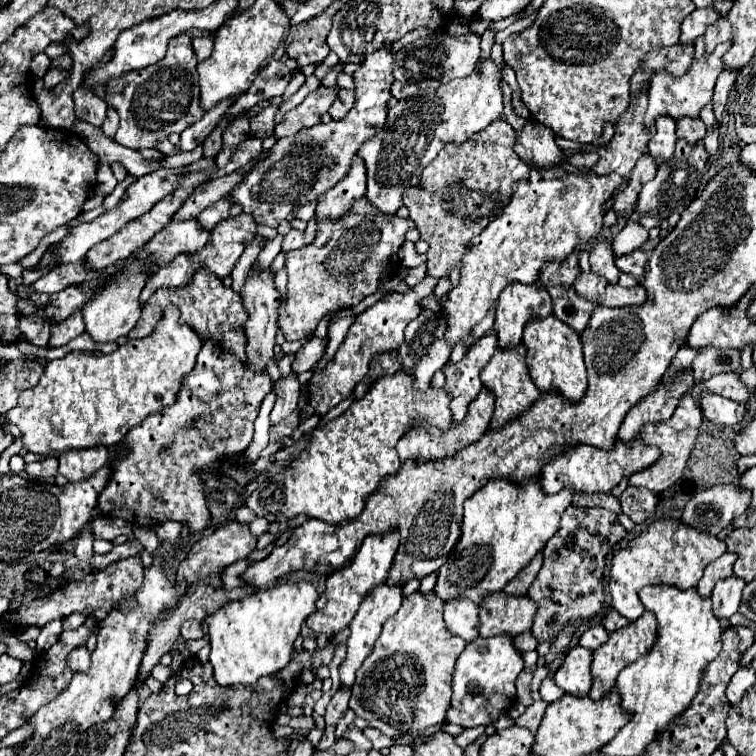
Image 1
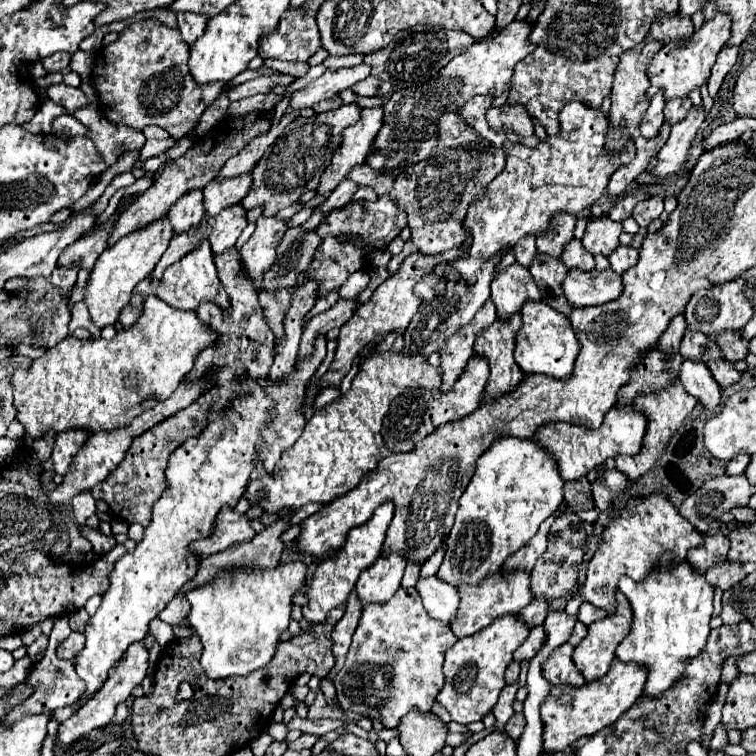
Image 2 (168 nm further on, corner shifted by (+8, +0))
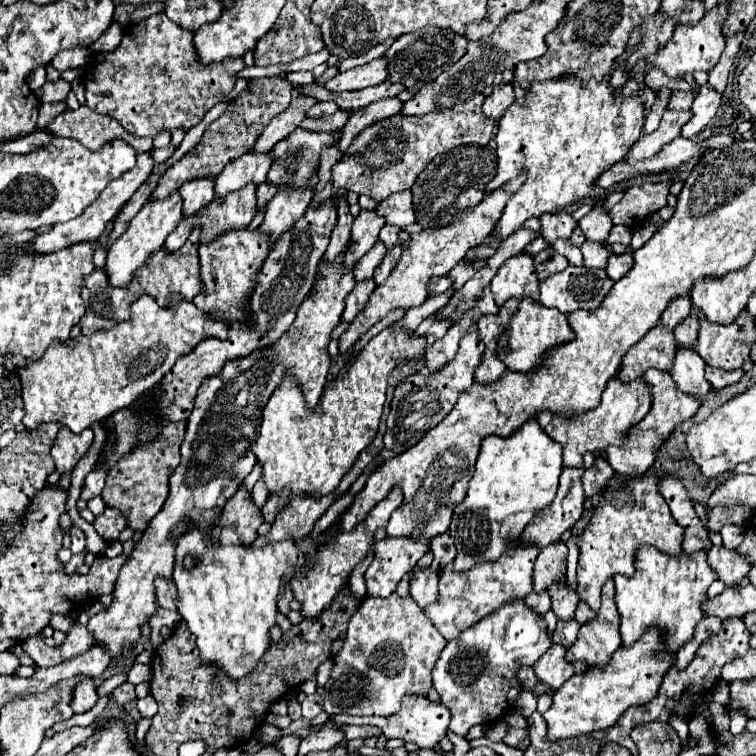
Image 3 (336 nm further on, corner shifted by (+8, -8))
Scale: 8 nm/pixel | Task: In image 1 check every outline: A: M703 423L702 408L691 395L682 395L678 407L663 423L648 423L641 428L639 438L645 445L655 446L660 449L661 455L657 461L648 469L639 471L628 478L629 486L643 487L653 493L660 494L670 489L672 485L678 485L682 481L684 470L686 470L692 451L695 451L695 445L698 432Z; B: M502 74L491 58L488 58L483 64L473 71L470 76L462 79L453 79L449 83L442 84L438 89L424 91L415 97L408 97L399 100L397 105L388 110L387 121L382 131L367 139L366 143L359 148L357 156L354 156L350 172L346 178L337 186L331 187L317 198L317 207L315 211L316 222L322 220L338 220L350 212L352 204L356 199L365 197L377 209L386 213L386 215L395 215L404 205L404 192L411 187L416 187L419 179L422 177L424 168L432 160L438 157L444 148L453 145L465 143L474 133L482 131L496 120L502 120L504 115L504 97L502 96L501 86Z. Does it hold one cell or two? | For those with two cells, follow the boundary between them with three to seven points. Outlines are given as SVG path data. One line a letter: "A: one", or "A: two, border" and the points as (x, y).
A: one
B: two, border (357, 156), (365, 169), (365, 196)

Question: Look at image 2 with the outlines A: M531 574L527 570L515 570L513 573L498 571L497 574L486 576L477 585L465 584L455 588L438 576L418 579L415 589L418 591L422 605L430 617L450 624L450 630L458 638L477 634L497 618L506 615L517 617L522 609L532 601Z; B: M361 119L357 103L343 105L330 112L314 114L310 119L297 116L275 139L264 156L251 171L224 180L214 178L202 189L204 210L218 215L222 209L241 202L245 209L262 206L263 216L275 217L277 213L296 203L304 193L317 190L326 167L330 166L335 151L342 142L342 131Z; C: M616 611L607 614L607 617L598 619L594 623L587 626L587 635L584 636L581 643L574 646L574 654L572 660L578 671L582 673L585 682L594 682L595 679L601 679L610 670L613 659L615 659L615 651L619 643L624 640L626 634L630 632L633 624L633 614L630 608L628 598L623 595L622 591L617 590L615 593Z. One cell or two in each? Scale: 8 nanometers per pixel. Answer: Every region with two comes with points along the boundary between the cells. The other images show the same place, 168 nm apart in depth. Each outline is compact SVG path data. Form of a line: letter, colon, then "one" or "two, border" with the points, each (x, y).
A: two, border (457, 588), (459, 602), (457, 611), (450, 623)
B: two, border (251, 171), (250, 187), (241, 201)
C: one

